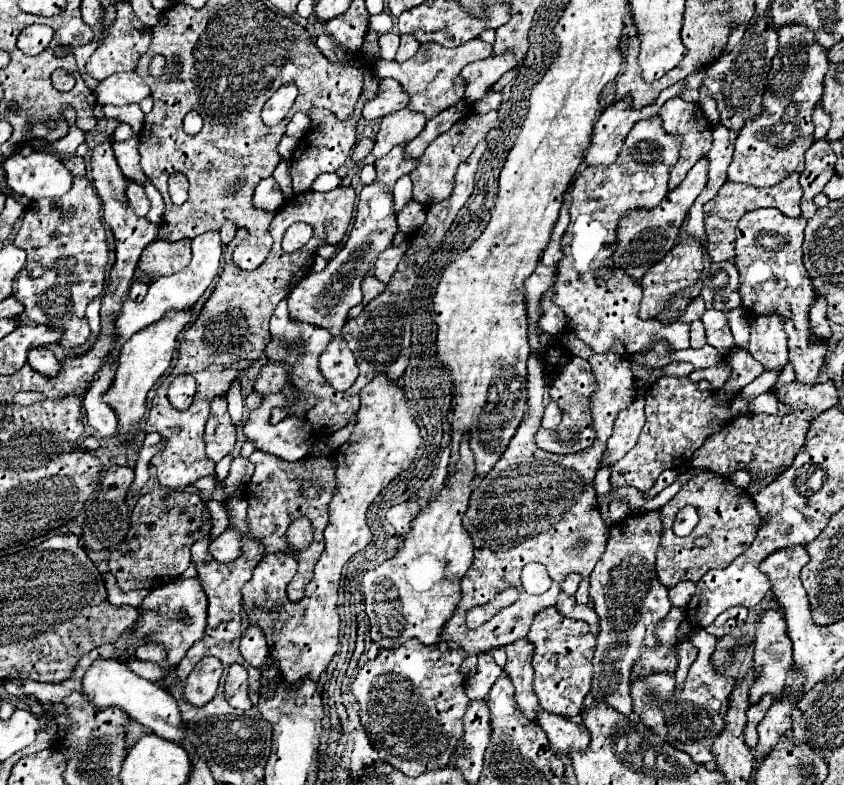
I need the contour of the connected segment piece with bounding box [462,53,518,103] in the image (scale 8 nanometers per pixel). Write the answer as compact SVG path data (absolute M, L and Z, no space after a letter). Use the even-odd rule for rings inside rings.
M502 53L502 55L492 55L484 61L476 61L470 63L468 67L464 67L462 77L466 81L466 93L464 99L468 103L478 101L480 97L484 97L488 93L488 89L512 67L516 67L518 61L516 57L512 57L512 53Z

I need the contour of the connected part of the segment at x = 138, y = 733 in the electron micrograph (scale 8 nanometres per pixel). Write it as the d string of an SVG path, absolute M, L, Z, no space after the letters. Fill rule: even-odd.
M130 721L126 725L126 743L128 743L128 747L134 745L142 735L146 735L146 729L138 721Z

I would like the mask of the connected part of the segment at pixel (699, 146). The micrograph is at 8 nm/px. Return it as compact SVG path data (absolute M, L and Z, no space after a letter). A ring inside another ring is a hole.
M680 97L668 99L668 101L660 107L658 117L664 121L664 131L666 131L666 133L682 137L680 159L678 159L678 163L672 167L672 171L670 171L670 181L668 181L668 189L672 191L672 189L676 189L676 187L684 181L684 177L686 177L686 173L692 169L692 165L708 153L708 149L710 149L710 145L712 145L712 127L710 127L710 123L708 123L708 119L704 117L704 113L702 113L702 109L700 109L698 103L686 103L686 101L680 99Z

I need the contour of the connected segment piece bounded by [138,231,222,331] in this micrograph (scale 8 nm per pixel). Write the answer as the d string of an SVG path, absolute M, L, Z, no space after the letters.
M216 231L202 233L202 235L194 237L192 239L192 261L190 261L190 265L180 273L174 273L170 277L160 277L158 281L154 281L148 289L146 299L142 303L138 303L138 331L160 321L166 315L166 311L170 311L170 309L192 307L202 297L206 287L212 283L212 279L216 277L218 267L220 267L220 257L222 257L222 243L220 243L220 235Z

